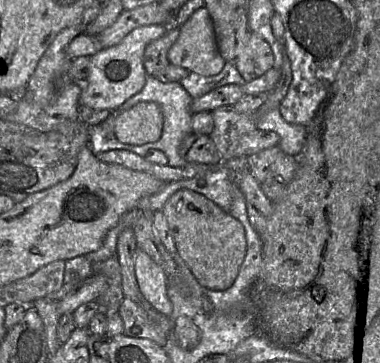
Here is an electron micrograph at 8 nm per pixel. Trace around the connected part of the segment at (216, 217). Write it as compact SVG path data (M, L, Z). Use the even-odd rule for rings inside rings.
M189 189L177 190L167 199L161 210L172 233L176 253L185 261L198 284L215 290L229 288L237 276L246 253L246 239L242 224L213 201Z

